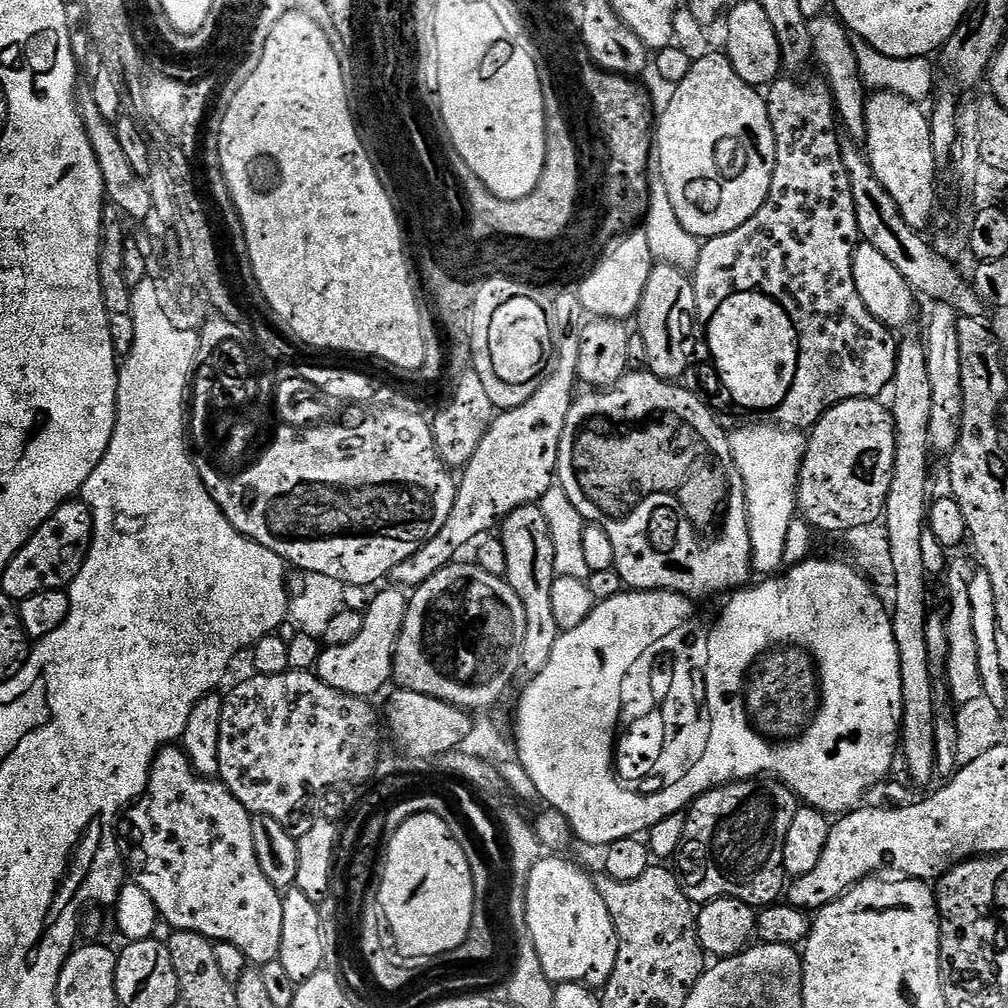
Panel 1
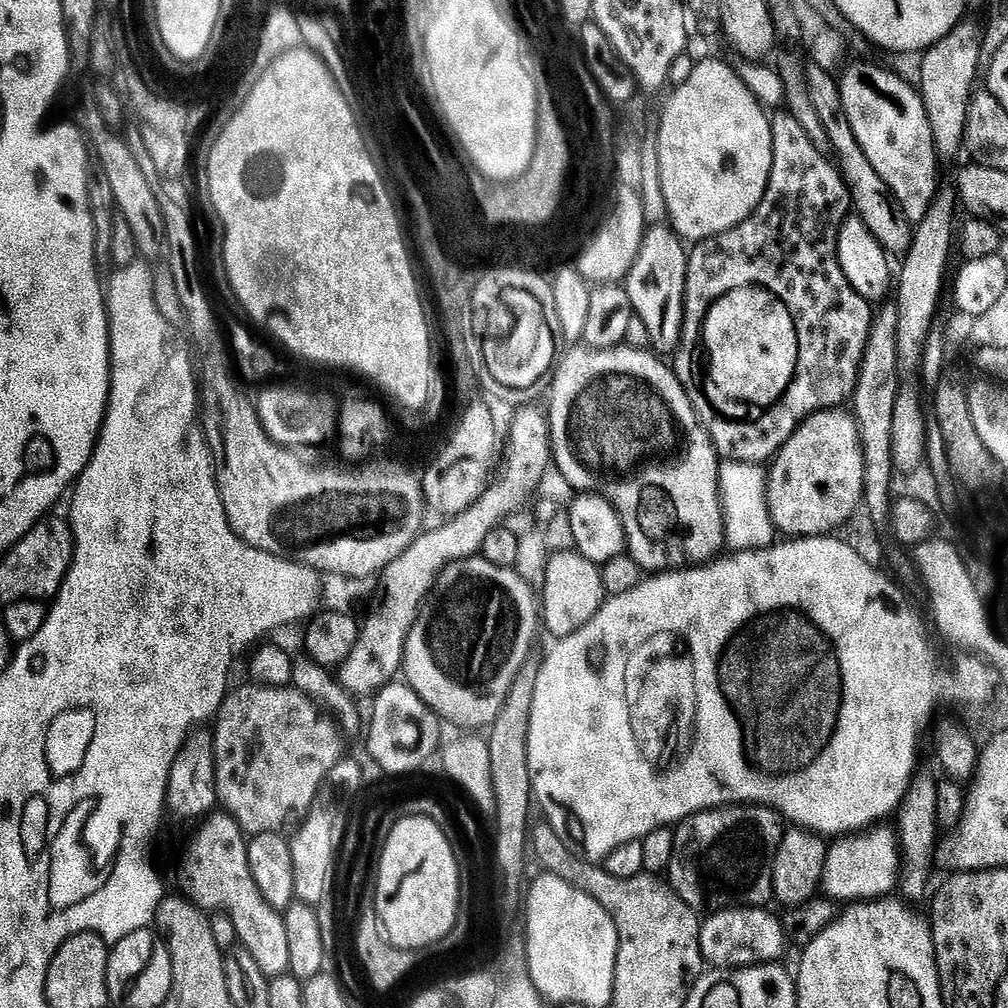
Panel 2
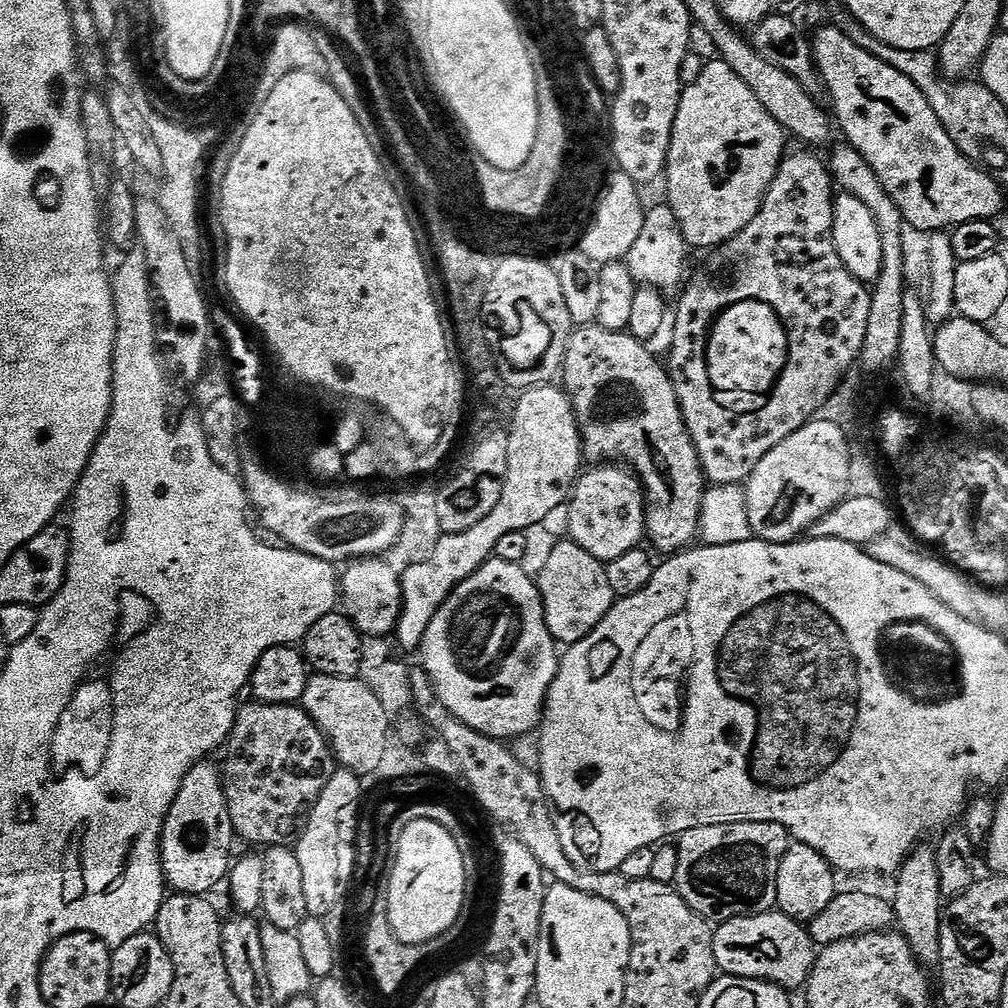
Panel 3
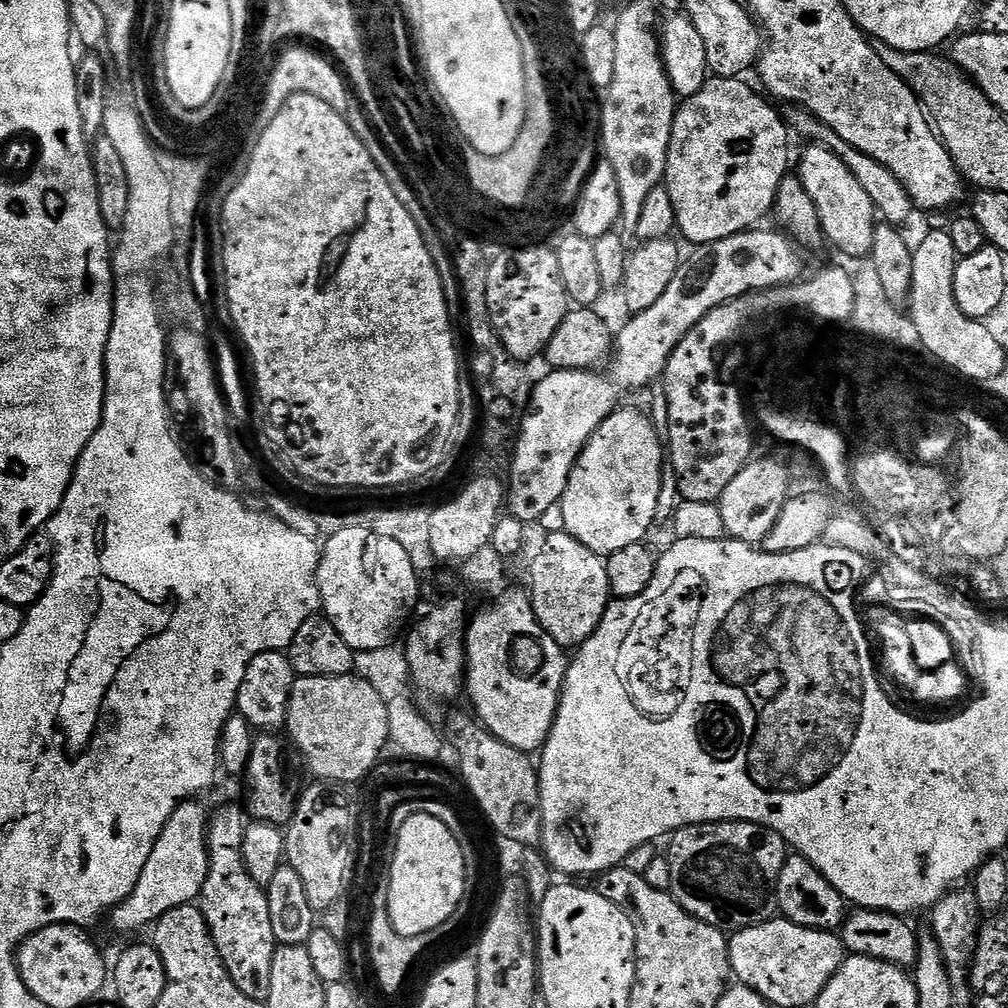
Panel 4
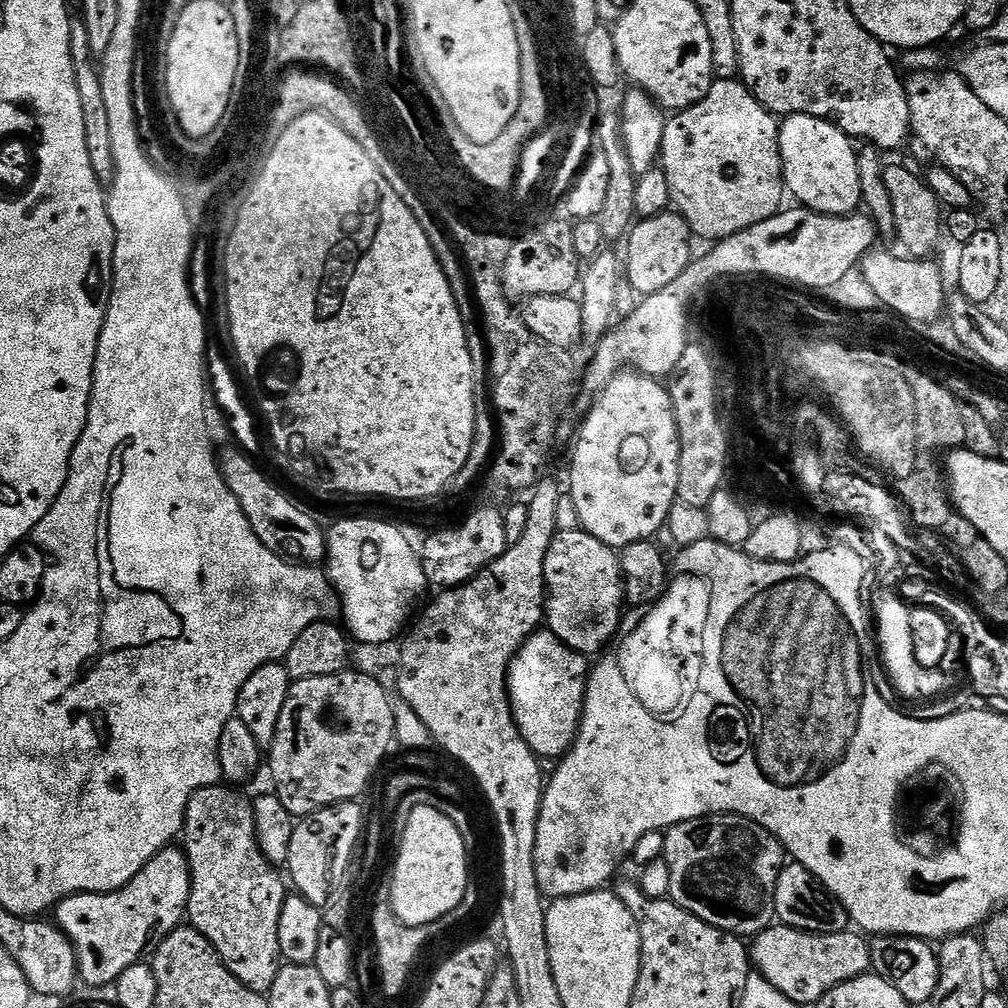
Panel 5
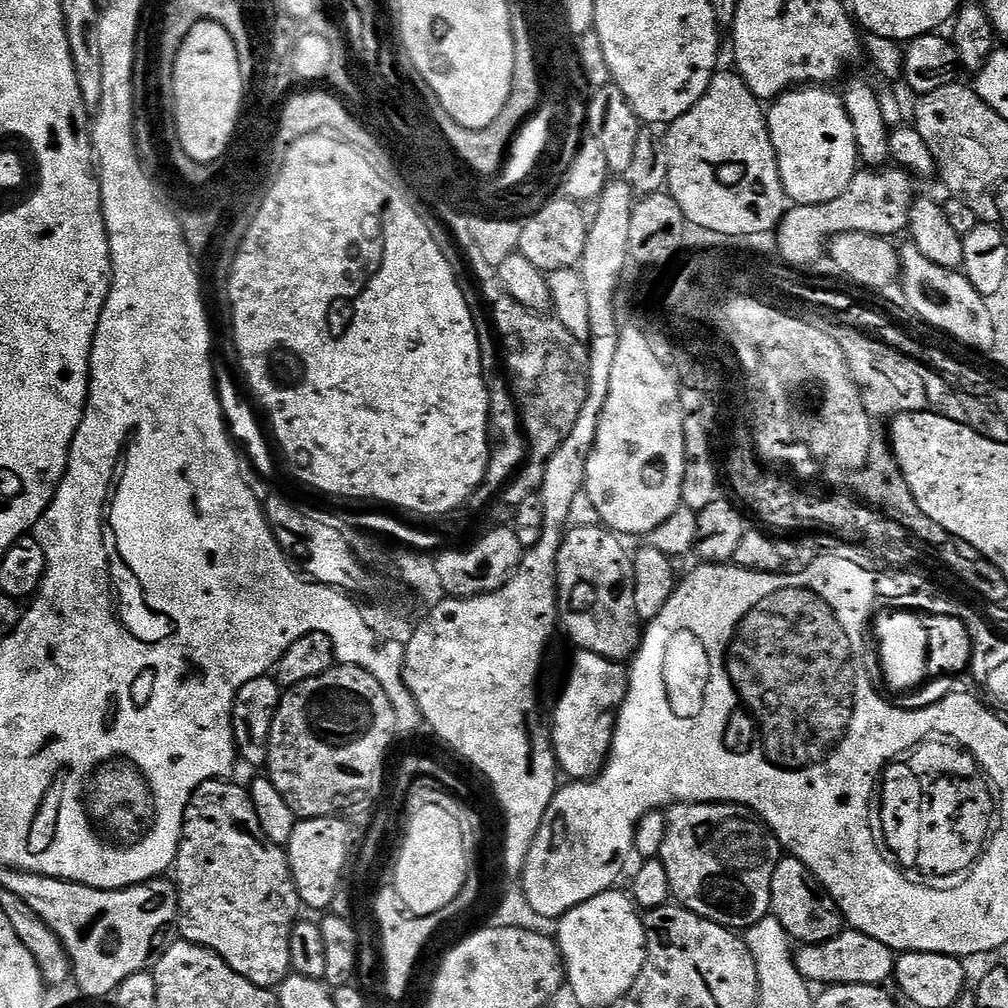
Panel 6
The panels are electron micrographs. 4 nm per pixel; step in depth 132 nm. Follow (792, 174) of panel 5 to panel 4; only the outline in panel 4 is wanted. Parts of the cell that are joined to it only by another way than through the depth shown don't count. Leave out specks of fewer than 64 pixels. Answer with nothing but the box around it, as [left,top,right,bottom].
[798,143,878,257]

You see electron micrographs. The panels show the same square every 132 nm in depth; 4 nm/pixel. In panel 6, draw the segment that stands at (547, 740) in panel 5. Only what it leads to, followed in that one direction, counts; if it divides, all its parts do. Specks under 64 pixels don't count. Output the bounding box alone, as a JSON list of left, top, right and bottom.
[550,651,628,781]

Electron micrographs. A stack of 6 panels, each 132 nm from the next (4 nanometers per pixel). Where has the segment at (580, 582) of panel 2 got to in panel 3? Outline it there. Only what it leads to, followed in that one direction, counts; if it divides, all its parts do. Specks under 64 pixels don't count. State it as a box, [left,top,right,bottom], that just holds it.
[536,541,614,646]

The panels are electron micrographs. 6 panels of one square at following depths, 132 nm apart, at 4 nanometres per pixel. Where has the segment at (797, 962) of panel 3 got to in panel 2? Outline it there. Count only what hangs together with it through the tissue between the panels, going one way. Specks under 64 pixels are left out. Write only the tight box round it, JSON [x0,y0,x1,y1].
[700,908,786,970]

